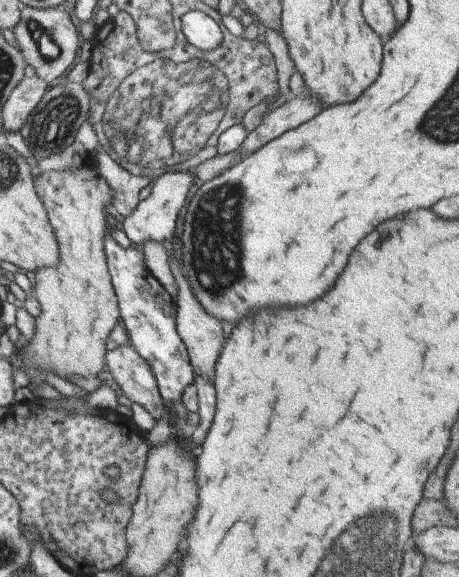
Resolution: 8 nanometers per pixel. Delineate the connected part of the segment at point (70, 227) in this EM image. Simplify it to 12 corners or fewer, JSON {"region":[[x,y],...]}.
{"region":[[94,165],[33,184],[59,244],[34,272],[19,351],[40,372],[104,378],[120,322]]}

